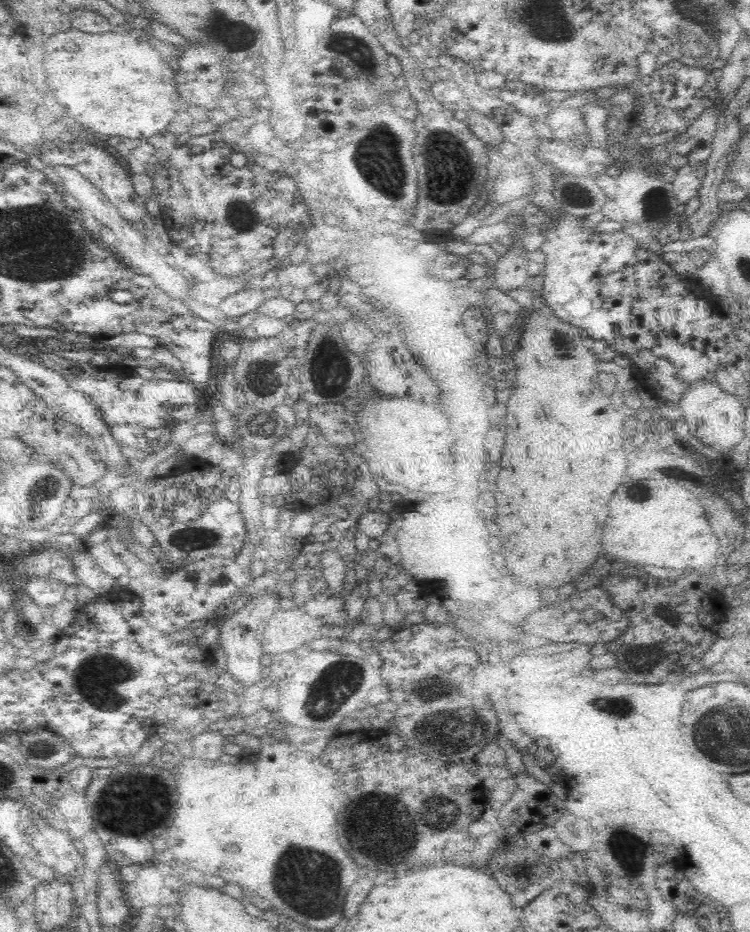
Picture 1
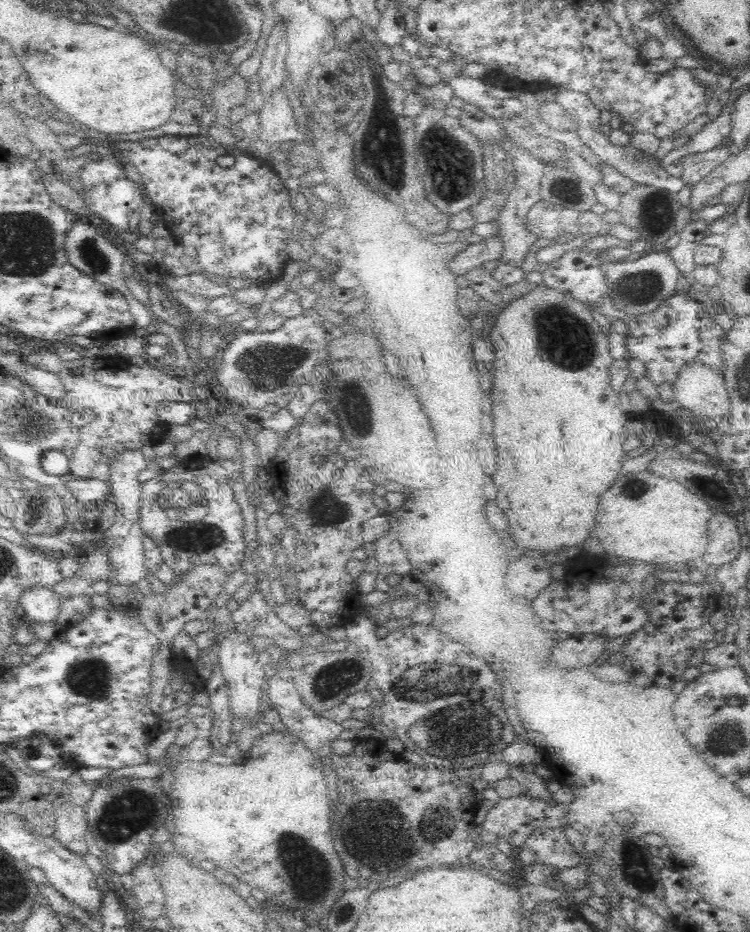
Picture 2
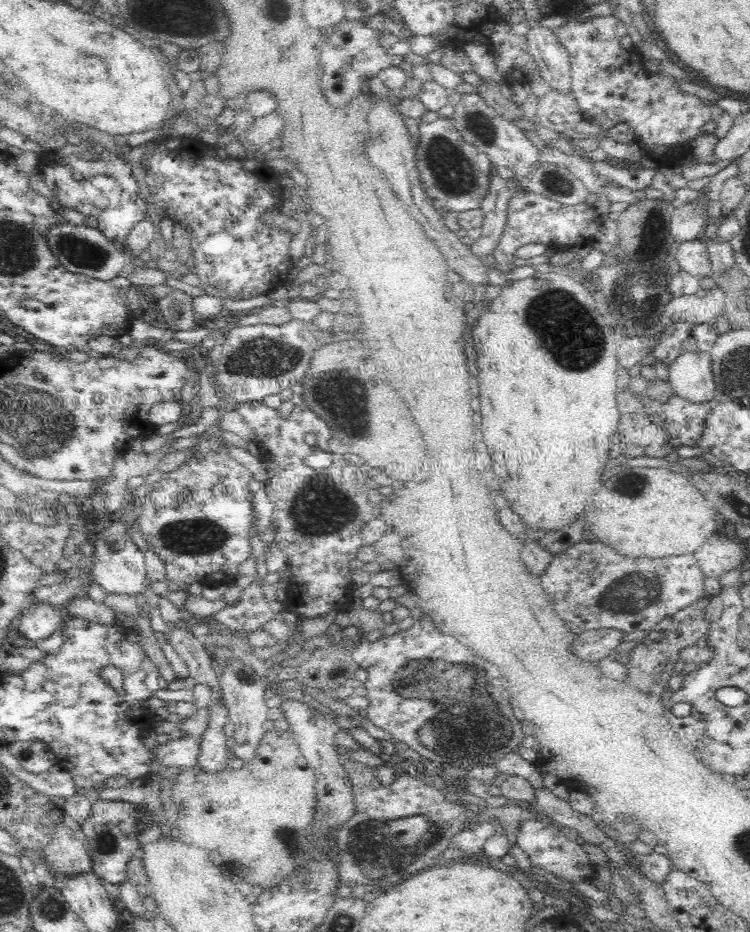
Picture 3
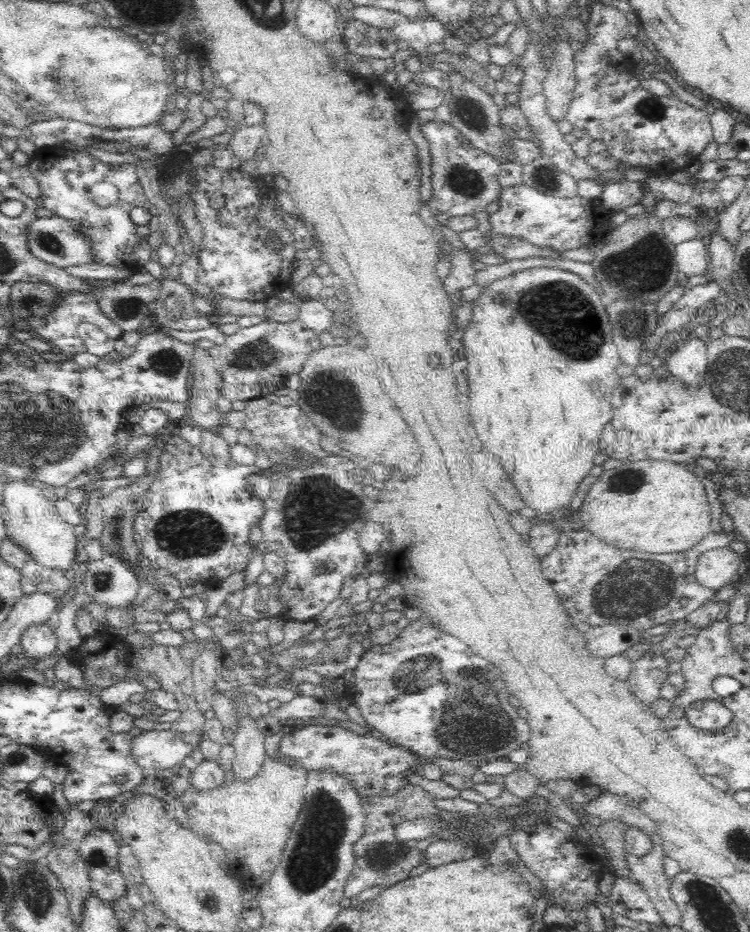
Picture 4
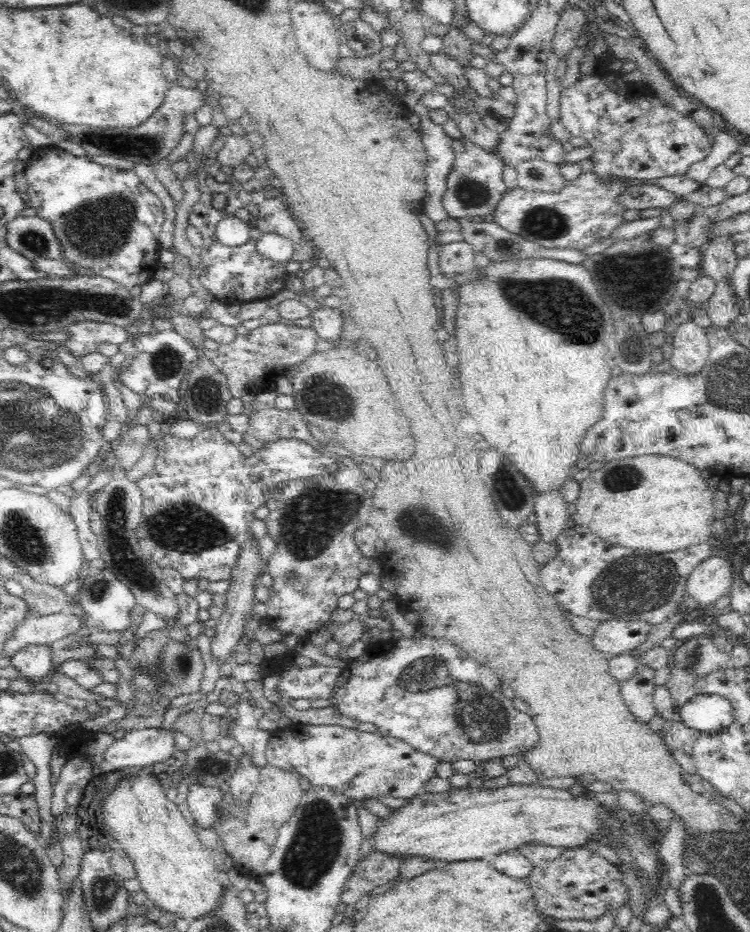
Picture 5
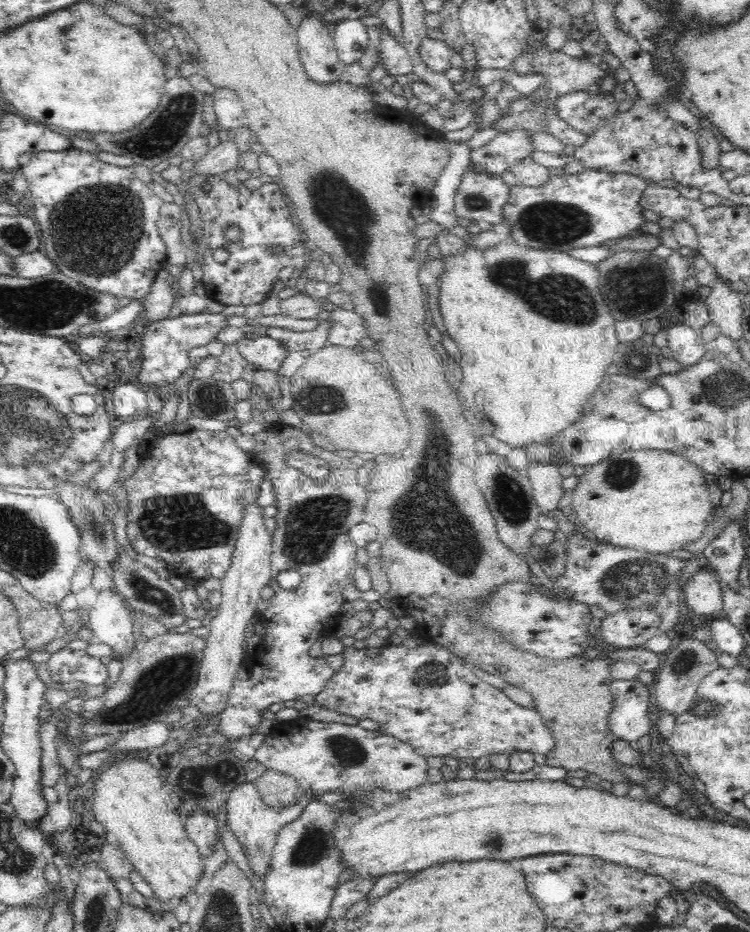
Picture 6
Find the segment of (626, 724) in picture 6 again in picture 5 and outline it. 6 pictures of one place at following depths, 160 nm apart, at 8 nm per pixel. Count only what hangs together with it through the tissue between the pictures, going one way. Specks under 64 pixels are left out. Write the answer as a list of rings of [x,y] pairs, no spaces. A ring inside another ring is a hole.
[[[640,665],[636,674],[620,686],[626,707],[640,723],[649,723],[657,715],[654,705],[654,673],[650,666]]]

